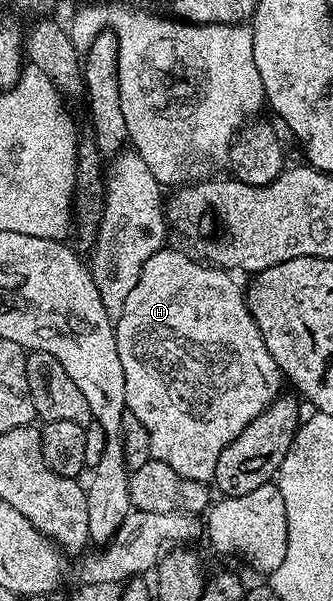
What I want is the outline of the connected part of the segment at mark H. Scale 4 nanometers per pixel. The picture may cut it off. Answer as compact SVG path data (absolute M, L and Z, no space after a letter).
M164 247L153 251L152 256L146 258L142 274L138 274L138 282L134 282L134 290L126 294L122 314L114 320L118 359L122 361L122 374L126 374L126 409L134 414L134 418L138 418L138 422L142 422L142 426L146 426L146 434L150 434L153 460L166 462L166 466L178 470L182 478L208 482L212 480L214 466L218 466L218 454L222 454L222 450L226 450L226 446L230 446L230 442L234 442L234 438L242 434L244 427L254 422L254 418L258 418L258 414L262 414L281 395L282 373L274 358L270 358L270 350L266 350L266 342L254 318L248 313L246 292L242 284L240 288L239 282L235 280L237 277L231 271L211 263L199 264L196 260L188 260L184 252L171 252L168 248L162 248Z

